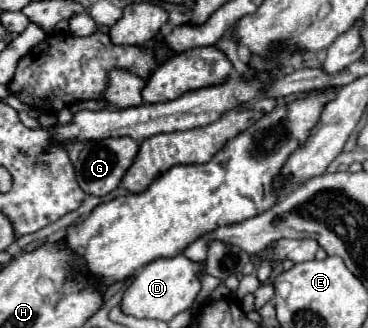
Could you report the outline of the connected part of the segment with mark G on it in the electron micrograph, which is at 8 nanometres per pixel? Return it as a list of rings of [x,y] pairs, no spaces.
[[[118,137],[118,139],[100,139],[100,141],[86,141],[84,143],[84,149],[80,151],[78,155],[78,161],[74,163],[76,167],[76,179],[78,179],[78,185],[90,193],[90,195],[96,195],[96,197],[104,197],[108,195],[110,191],[114,191],[124,173],[128,171],[128,167],[132,165],[136,153],[138,153],[138,143],[130,137]]]

